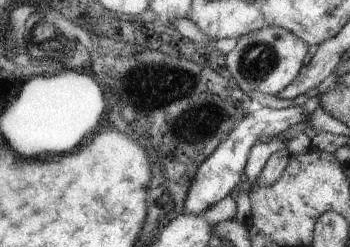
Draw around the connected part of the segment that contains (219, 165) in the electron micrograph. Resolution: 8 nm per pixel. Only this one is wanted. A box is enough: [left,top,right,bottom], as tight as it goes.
[184,106,309,215]

